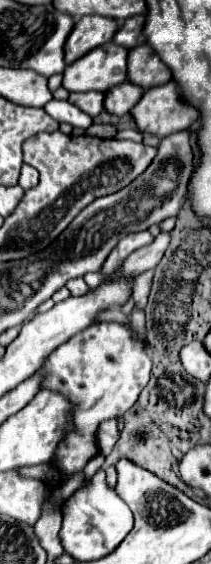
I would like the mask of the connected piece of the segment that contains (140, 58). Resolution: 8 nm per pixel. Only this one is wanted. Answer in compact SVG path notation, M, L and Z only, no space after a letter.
M138 46L128 50L128 80L144 90L166 84L172 78L168 66L158 58L158 54L148 46Z

